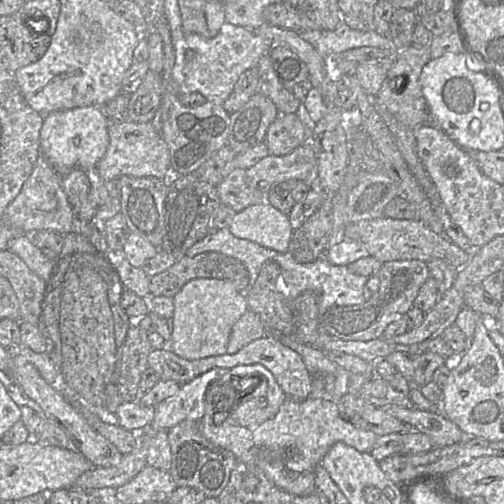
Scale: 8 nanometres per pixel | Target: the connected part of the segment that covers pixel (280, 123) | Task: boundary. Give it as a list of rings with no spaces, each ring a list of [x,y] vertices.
[[[279,113],[270,124],[264,140],[269,154],[283,156],[309,143],[314,124],[309,117],[305,119],[297,113]]]

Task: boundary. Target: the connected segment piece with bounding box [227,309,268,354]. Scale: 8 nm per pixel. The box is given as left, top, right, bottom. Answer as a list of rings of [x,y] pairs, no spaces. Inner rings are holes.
[[[248,309],[234,324],[227,345],[227,354],[234,354],[250,342],[268,333],[260,317]]]

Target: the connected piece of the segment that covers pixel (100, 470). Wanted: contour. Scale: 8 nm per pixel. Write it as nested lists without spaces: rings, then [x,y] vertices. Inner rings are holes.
[[[143,445],[129,454],[122,455],[121,460],[109,467],[94,467],[78,477],[75,487],[85,490],[116,489],[134,477],[147,465],[147,452]]]

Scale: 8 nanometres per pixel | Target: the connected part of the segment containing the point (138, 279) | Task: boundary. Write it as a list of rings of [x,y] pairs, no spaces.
[[[108,250],[105,256],[117,270],[125,290],[132,291],[144,299],[150,299],[150,277],[142,268],[132,266],[123,251]]]

